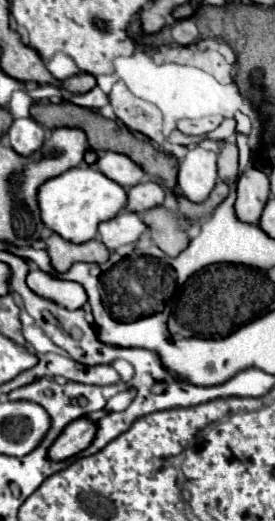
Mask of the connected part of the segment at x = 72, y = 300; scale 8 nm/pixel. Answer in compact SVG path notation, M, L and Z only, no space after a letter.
M30 264L30 274L28 274L26 282L36 294L40 294L42 298L54 300L56 304L60 304L68 310L82 308L88 300L82 284L70 282L70 280L60 280L48 272L42 272L36 264Z

